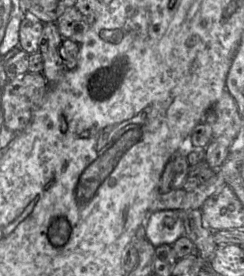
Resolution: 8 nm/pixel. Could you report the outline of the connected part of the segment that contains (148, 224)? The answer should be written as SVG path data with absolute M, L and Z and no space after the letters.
M159 210L148 213L141 226L145 227L146 240L155 248L162 244L173 245L185 236L183 210Z

